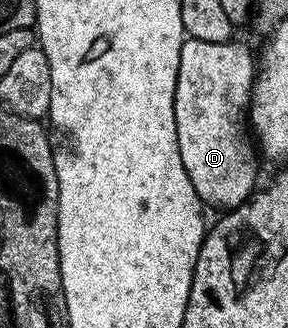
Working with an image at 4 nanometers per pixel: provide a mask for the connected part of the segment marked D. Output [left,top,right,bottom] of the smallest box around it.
[175,38,260,212]

